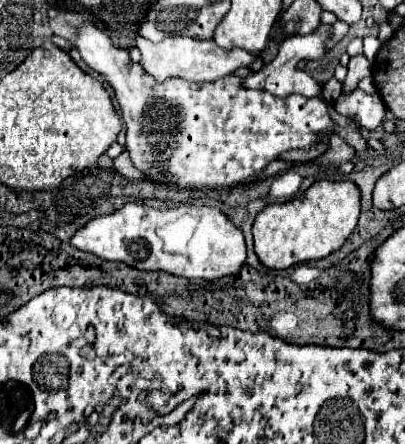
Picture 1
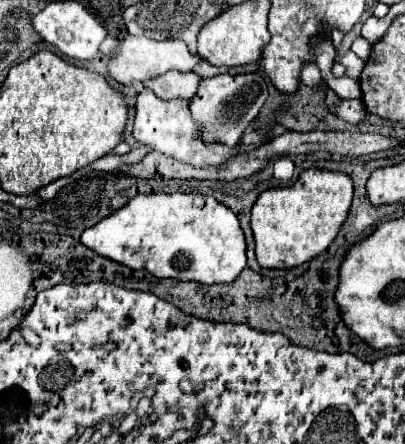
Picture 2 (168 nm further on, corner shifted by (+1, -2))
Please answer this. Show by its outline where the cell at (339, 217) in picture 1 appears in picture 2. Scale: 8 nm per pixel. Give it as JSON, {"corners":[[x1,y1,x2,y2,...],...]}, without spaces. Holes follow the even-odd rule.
{"corners":[[309,168,301,172,301,176,289,186,261,192,251,210,251,228,259,266,293,268,327,250,347,218,351,198,351,178,343,172,323,168]]}

